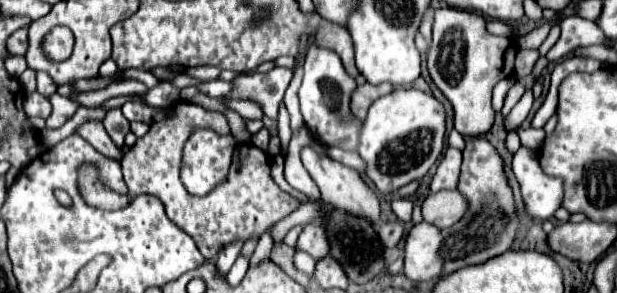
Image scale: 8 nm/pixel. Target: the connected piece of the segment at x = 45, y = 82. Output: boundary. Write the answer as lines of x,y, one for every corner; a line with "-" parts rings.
36,72
36,80
38,80
38,92
47,98
57,90
57,85
54,84
54,80
46,72

